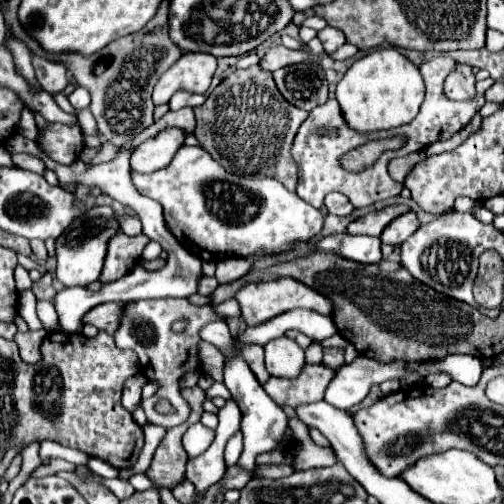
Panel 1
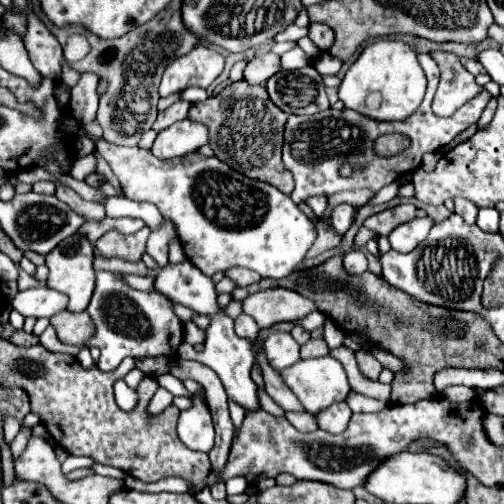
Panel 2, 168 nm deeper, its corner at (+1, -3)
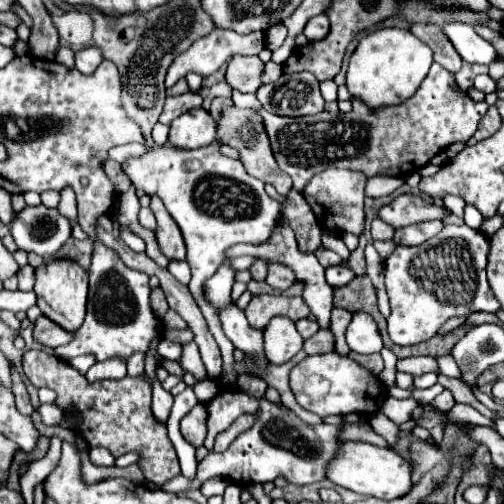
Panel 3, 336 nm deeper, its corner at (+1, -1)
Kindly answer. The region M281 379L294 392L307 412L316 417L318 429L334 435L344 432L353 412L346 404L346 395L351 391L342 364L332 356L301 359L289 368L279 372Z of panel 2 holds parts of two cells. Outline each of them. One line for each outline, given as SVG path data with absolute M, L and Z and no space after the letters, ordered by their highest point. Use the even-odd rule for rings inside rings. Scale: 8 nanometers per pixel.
M332 356L301 359L289 368L279 372L281 379L294 392L294 395L304 405L307 412L317 413L335 402L345 401L351 391L342 364Z
M346 401L332 403L321 412L313 413L318 422L318 429L334 435L346 430L352 415L353 412Z

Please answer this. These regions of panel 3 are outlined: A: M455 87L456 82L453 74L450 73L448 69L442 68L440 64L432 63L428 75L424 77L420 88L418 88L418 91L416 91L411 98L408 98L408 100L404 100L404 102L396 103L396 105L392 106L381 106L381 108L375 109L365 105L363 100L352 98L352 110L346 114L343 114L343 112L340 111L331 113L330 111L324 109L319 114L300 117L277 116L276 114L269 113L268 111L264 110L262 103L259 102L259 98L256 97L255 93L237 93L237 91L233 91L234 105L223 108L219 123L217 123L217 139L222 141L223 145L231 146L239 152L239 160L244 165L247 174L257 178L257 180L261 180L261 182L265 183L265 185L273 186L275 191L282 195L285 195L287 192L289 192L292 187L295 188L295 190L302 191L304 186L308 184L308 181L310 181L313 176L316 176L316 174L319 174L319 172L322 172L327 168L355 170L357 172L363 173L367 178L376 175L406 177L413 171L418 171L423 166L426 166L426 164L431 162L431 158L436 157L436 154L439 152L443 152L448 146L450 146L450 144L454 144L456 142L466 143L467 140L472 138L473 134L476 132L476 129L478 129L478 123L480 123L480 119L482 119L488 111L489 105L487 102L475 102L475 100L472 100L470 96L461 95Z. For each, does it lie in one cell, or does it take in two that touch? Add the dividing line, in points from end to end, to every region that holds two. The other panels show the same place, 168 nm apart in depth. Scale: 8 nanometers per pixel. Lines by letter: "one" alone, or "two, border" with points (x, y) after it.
A: two, border (234, 105), (249, 108), (259, 116), (273, 158), (291, 179), (293, 186)

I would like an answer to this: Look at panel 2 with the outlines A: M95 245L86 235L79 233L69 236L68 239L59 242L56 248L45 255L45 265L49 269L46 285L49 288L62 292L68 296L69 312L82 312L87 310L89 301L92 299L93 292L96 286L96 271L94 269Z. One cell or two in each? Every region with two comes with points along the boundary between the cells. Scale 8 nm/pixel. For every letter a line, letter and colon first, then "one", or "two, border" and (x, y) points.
A: one

